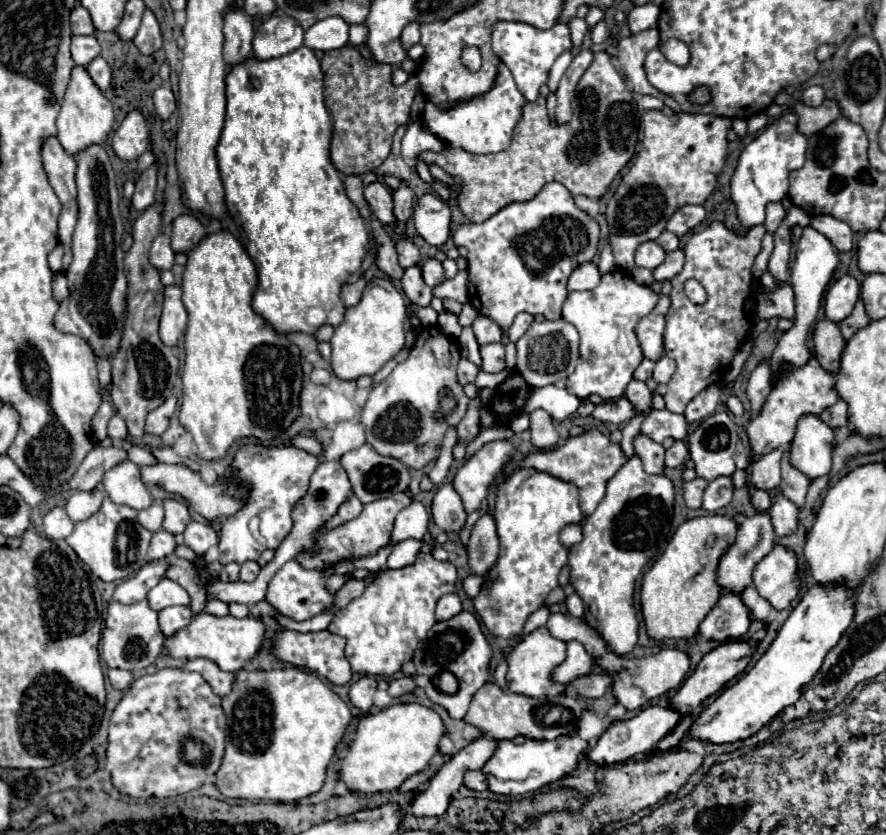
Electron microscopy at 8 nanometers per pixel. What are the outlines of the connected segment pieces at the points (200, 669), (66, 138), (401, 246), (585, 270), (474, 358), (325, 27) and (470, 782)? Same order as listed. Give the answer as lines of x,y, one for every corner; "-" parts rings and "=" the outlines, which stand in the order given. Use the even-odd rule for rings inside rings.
206,658
188,660
188,662
184,664
184,670
198,672
198,674
212,686
212,690
214,690
218,696
226,696
226,694
230,692
230,688
232,688
234,674
220,670
212,660
206,660
=
74,66
64,102
56,120
56,126
58,126
56,136
60,144
70,154
78,154
82,148
90,144
104,144
108,132
112,130
112,124
114,124
114,112
112,112
110,100
100,92
100,88
96,88
96,84
92,84
92,78
88,76
84,66
=
400,238
396,242
396,252
398,252
398,262
402,268
416,266
420,262
420,252
408,238
=
594,262
580,264
580,268
576,268
576,272
572,272
572,276
568,278
568,292
592,290
594,286
600,284
600,278
602,274
=
462,328
462,334
458,336
458,344
460,344
460,352
464,358
468,358
470,362
474,362
476,366
482,364
482,358
480,358
480,346
474,338
474,332
470,328
=
338,16
324,18
306,30
304,46
312,50
322,50
322,52
342,48
348,44
348,28
350,26
=
468,770
464,774
464,786
468,786
470,790
486,790
488,782
480,770

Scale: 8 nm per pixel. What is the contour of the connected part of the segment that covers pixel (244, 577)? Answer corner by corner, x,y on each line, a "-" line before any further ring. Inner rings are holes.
252,560
244,562
242,570
240,570
240,582
252,582
258,576
258,572
260,572
258,562
252,562

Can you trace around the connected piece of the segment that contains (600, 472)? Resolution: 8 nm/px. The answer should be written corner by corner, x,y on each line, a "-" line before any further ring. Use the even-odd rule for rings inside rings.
588,430
582,432
580,436
570,436
564,444
556,446
556,448
548,448
548,450
538,450
528,454
524,460
520,460
520,466
530,466
542,472
548,472
552,476
558,476
566,482
572,482
578,486
580,490
580,510
582,516
588,518
596,506
600,504
600,500
604,498
604,490
606,490
606,482
618,472
618,468
626,462
622,450
618,444
612,444
602,432
598,430

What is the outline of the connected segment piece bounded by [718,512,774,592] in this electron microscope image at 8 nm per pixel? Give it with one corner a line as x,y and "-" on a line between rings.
756,512
754,516
746,518
740,528
738,528
738,538
730,546
730,550
722,556
720,566
718,566
718,584
724,588
724,592
742,592
750,582
752,582
752,572
756,564
774,548
774,530
772,530
772,520
768,512

